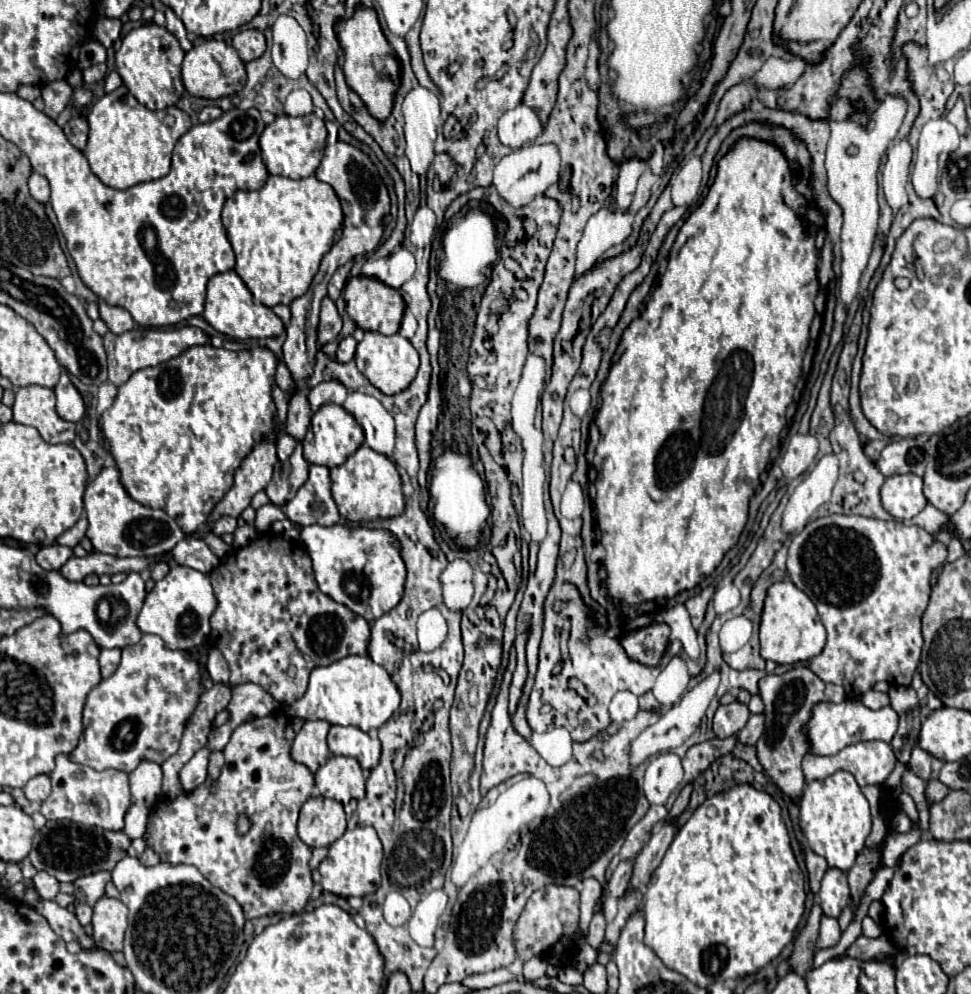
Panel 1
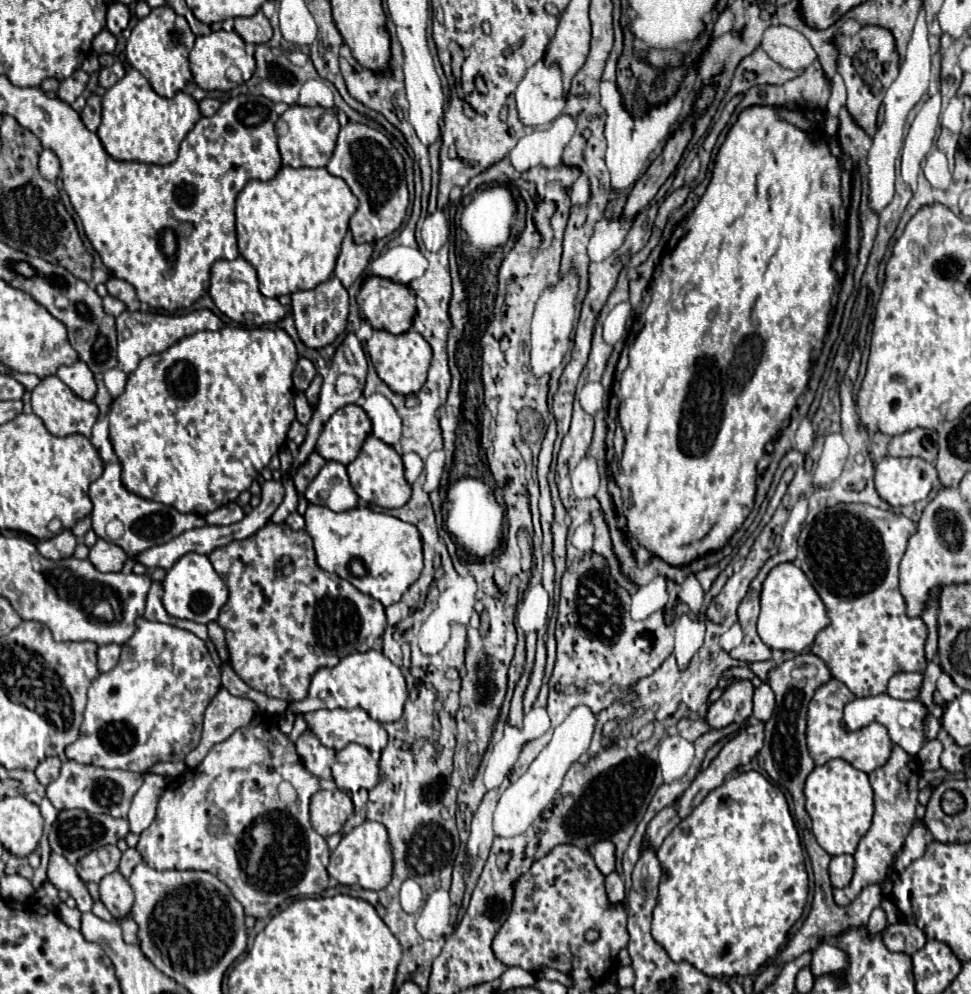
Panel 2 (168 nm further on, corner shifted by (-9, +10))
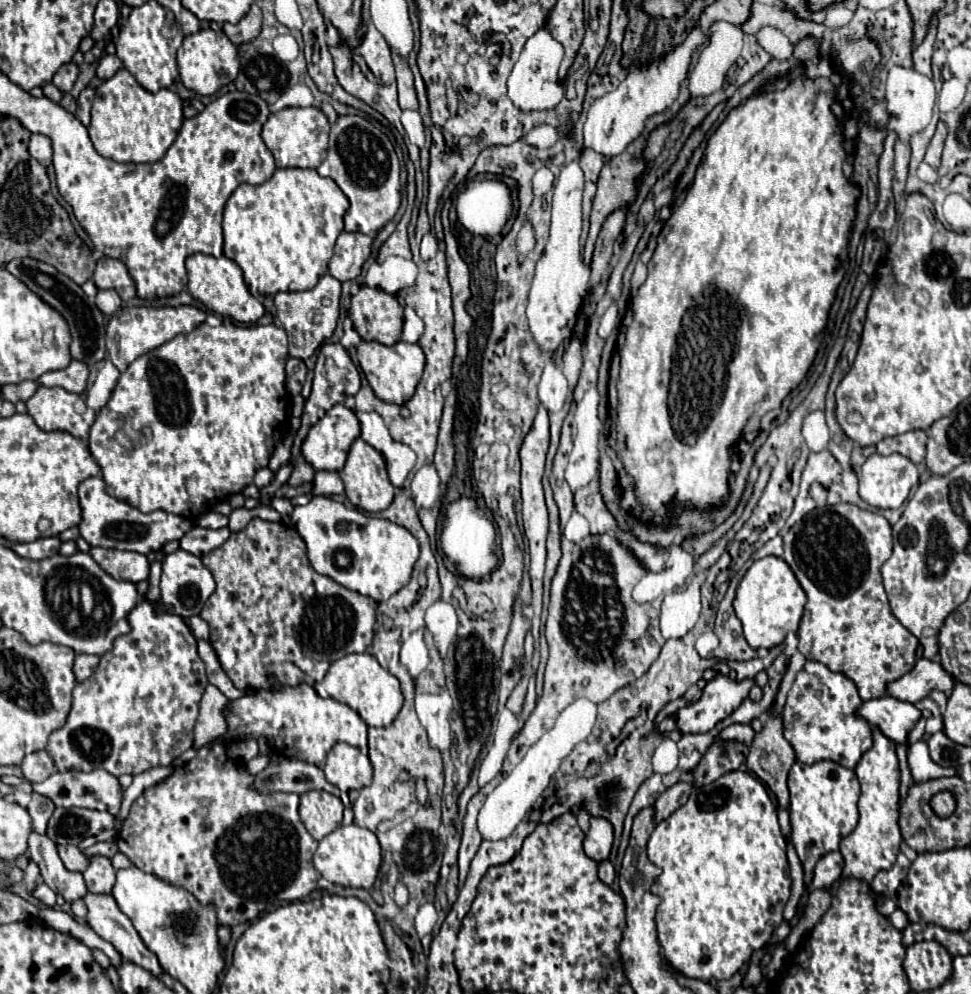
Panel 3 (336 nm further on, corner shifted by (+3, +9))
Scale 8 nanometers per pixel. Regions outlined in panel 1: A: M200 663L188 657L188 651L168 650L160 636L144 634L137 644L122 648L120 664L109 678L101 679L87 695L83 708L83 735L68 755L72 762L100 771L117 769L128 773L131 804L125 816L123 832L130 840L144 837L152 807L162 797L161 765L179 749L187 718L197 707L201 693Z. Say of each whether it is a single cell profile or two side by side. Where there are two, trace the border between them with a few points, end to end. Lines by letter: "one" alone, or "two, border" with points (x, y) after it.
A: two, border (160, 765), (155, 761), (142, 760), (128, 773)

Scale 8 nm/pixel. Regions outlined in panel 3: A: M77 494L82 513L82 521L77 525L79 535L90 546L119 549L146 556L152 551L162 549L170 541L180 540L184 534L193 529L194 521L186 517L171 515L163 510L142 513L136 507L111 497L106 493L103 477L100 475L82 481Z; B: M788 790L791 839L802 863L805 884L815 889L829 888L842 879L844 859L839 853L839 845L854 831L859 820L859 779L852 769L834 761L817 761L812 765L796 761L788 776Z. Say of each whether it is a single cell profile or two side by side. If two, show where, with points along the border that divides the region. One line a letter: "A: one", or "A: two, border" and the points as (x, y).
A: one
B: two, border (838, 851), (826, 852), (815, 863), (810, 884)

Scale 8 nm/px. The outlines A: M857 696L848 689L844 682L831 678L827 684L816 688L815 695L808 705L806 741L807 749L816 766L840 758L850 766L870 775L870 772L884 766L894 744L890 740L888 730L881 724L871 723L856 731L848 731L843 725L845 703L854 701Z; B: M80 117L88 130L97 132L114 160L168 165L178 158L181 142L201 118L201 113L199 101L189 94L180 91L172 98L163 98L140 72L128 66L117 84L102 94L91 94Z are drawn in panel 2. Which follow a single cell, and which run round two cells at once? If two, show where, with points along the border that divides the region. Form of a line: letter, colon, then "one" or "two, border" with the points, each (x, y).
A: one
B: two, border (101, 94), (100, 123), (97, 131)

